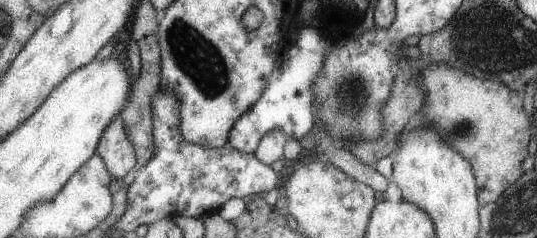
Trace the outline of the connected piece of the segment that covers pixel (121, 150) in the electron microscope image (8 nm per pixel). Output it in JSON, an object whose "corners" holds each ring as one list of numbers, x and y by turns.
{"corners":[[121,117,113,118,99,138,95,153,106,163,111,178,123,178,134,166,134,149]]}

